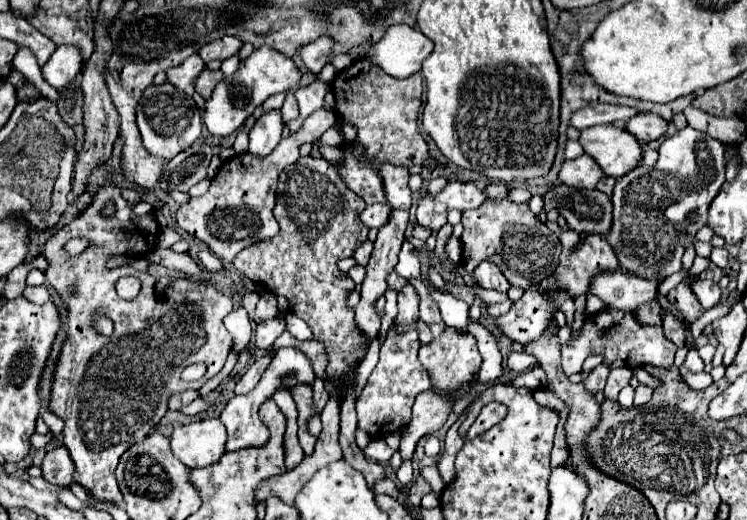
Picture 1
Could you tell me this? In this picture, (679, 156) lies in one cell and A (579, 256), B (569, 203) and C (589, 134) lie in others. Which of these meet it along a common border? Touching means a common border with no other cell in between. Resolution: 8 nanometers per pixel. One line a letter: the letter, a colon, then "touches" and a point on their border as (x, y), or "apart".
A: touches (612, 250)
B: touches (611, 214)
C: touches (627, 173)

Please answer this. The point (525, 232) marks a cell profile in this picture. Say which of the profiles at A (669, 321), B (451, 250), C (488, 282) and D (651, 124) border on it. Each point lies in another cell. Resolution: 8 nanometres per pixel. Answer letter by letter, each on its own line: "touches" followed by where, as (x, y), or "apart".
A: apart
B: touches (461, 249)
C: touches (497, 266)
D: apart

